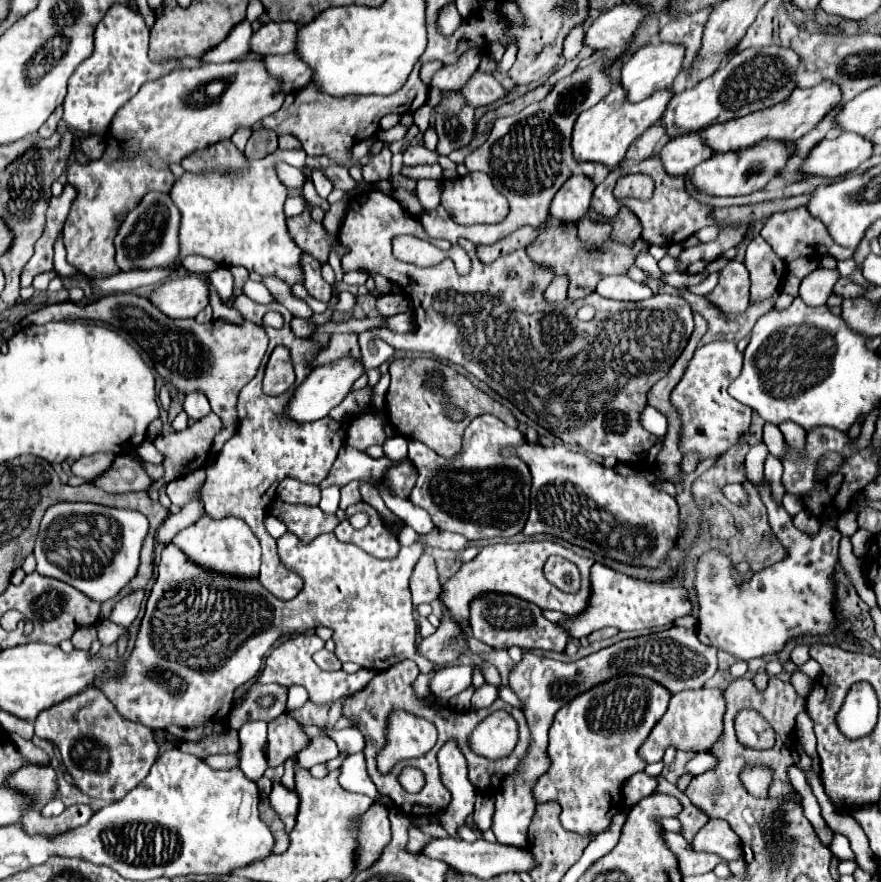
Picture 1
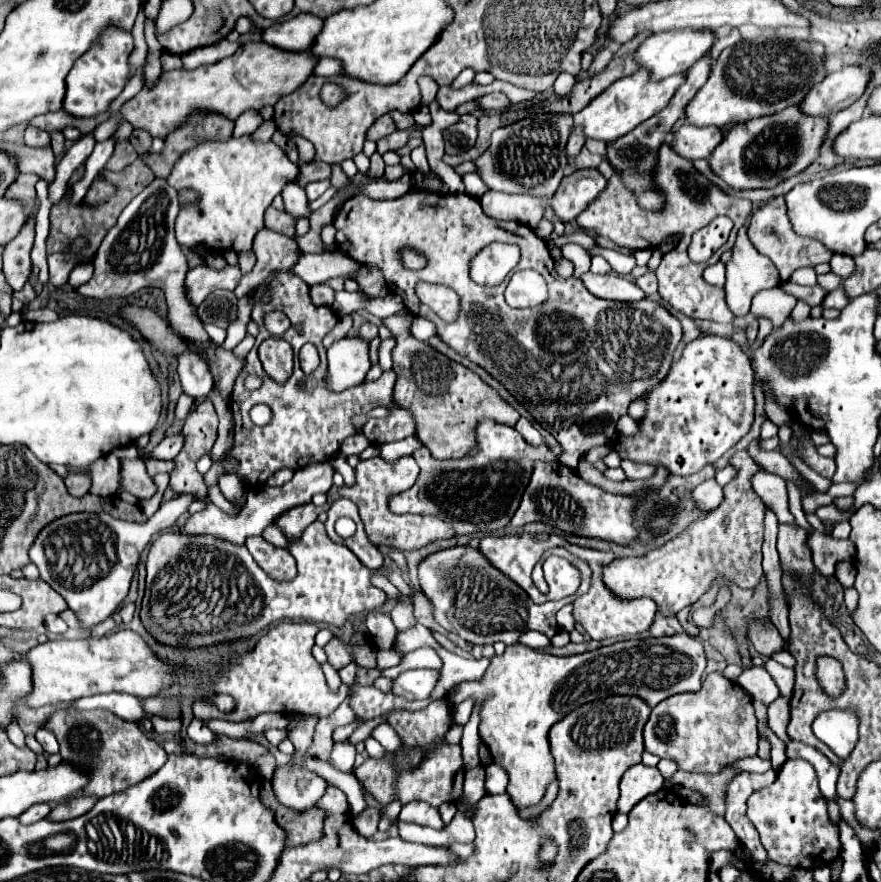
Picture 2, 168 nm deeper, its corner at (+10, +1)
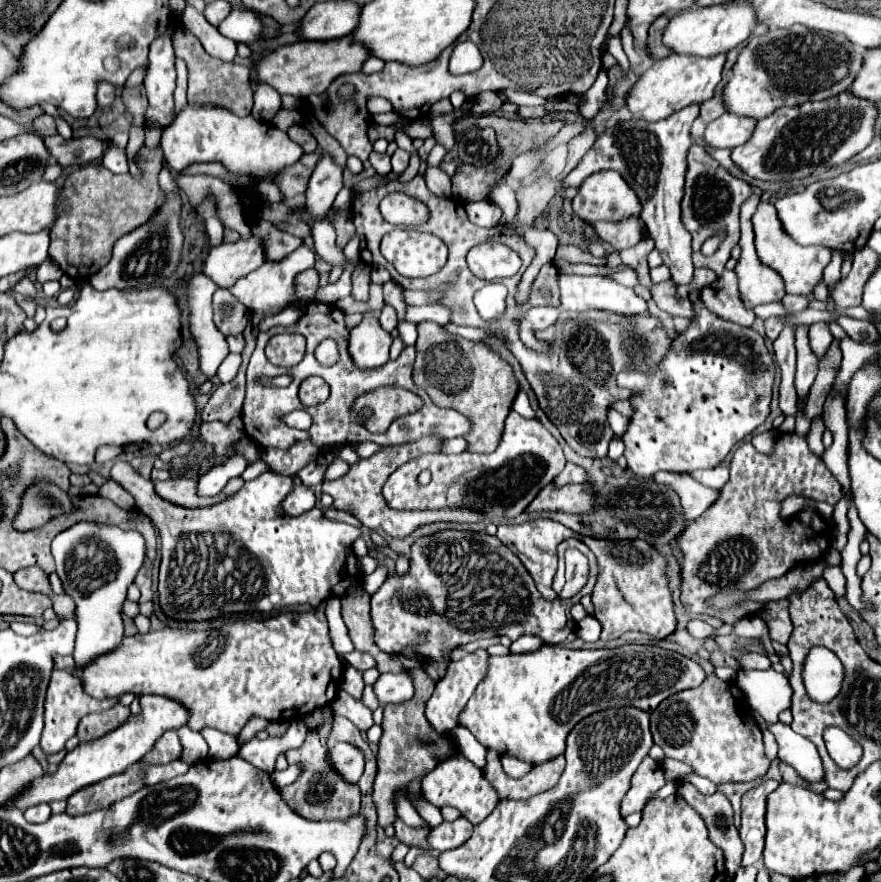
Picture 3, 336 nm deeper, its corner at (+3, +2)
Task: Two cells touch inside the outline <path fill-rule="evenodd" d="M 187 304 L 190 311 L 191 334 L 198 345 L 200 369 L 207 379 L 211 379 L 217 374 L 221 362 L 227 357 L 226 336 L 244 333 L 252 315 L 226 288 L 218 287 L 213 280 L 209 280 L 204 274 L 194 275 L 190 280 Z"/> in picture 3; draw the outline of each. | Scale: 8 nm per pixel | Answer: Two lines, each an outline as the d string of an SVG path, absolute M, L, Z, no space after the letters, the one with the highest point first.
M204 274L194 275L188 284L189 326L198 345L200 369L207 379L217 374L228 354L226 336L212 322L212 298L218 289Z
M220 288L212 298L212 322L223 335L240 335L248 327L252 318L245 306L237 301L233 295Z

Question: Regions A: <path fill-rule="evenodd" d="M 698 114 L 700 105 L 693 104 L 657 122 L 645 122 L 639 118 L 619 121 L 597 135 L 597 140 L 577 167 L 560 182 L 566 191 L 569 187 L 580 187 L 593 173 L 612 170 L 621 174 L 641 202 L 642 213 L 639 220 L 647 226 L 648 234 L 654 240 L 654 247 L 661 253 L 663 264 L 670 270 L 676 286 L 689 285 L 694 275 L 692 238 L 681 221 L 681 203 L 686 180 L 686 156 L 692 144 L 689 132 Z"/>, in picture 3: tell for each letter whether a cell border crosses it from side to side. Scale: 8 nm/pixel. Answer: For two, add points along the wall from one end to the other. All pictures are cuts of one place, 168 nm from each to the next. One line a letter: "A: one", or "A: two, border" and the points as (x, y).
A: one

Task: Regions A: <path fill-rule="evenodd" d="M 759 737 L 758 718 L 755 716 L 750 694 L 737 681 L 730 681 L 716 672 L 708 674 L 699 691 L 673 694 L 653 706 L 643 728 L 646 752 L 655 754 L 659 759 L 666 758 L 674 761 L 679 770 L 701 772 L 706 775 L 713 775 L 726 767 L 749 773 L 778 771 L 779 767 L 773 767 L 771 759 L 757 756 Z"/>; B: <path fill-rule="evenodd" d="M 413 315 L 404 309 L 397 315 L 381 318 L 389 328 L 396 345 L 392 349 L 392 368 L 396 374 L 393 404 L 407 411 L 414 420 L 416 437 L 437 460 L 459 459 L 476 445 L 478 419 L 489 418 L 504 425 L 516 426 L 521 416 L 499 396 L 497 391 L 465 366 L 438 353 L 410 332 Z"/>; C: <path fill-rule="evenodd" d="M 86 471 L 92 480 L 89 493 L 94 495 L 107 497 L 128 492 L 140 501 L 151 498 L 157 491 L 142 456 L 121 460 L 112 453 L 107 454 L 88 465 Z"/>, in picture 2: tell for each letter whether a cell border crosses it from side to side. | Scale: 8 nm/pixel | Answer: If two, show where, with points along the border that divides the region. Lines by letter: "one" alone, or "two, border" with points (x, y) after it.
A: two, border (756, 755), (745, 755), (728, 766)
B: one
C: two, border (120, 459), (116, 490), (118, 493)

